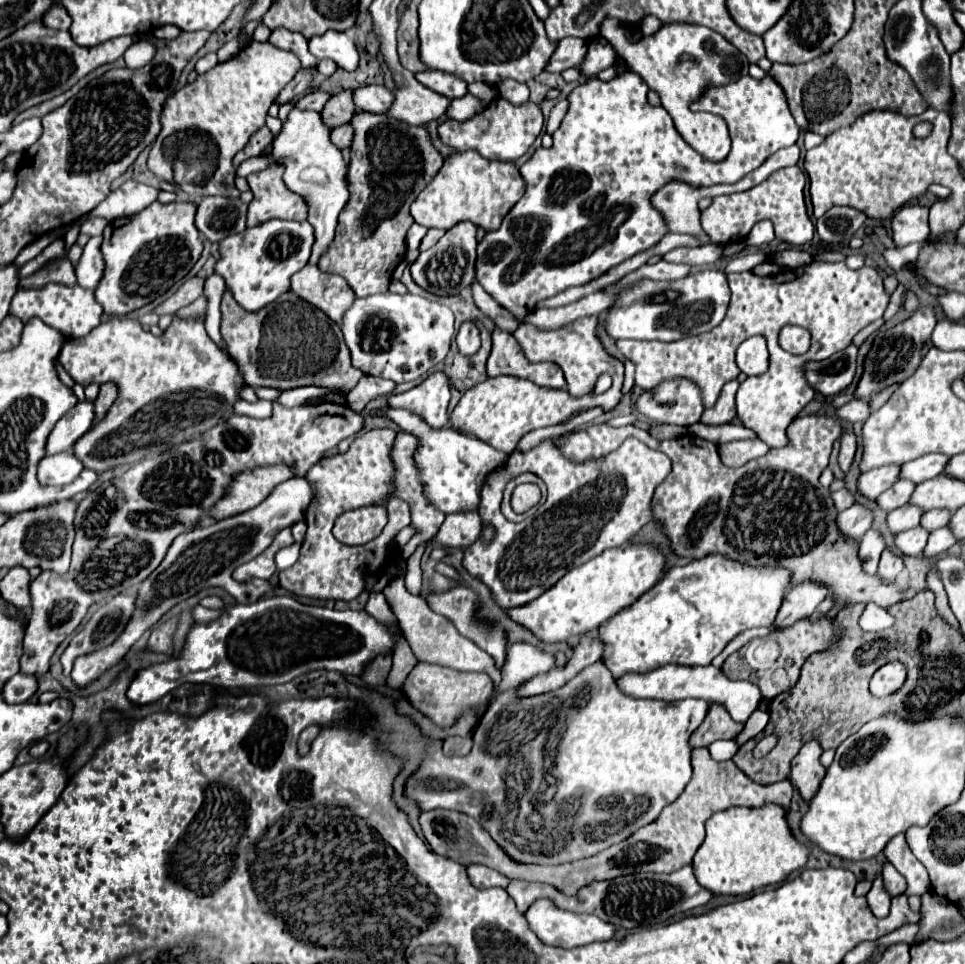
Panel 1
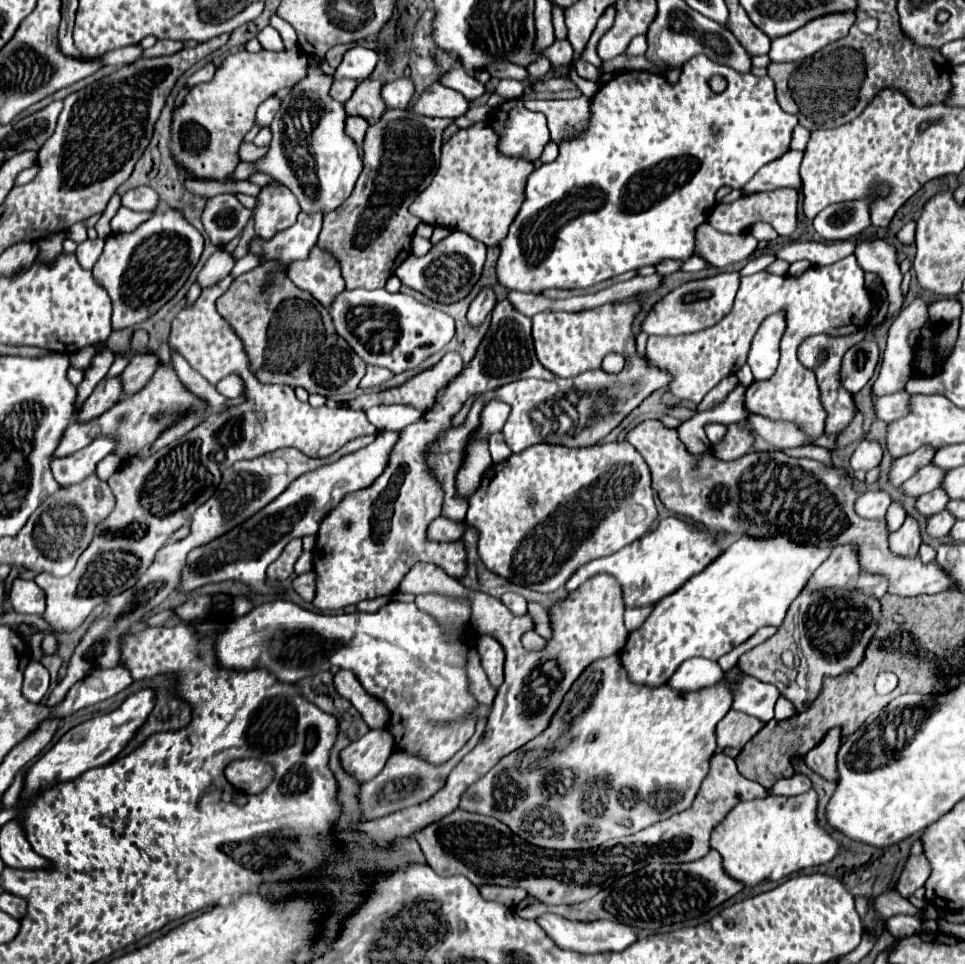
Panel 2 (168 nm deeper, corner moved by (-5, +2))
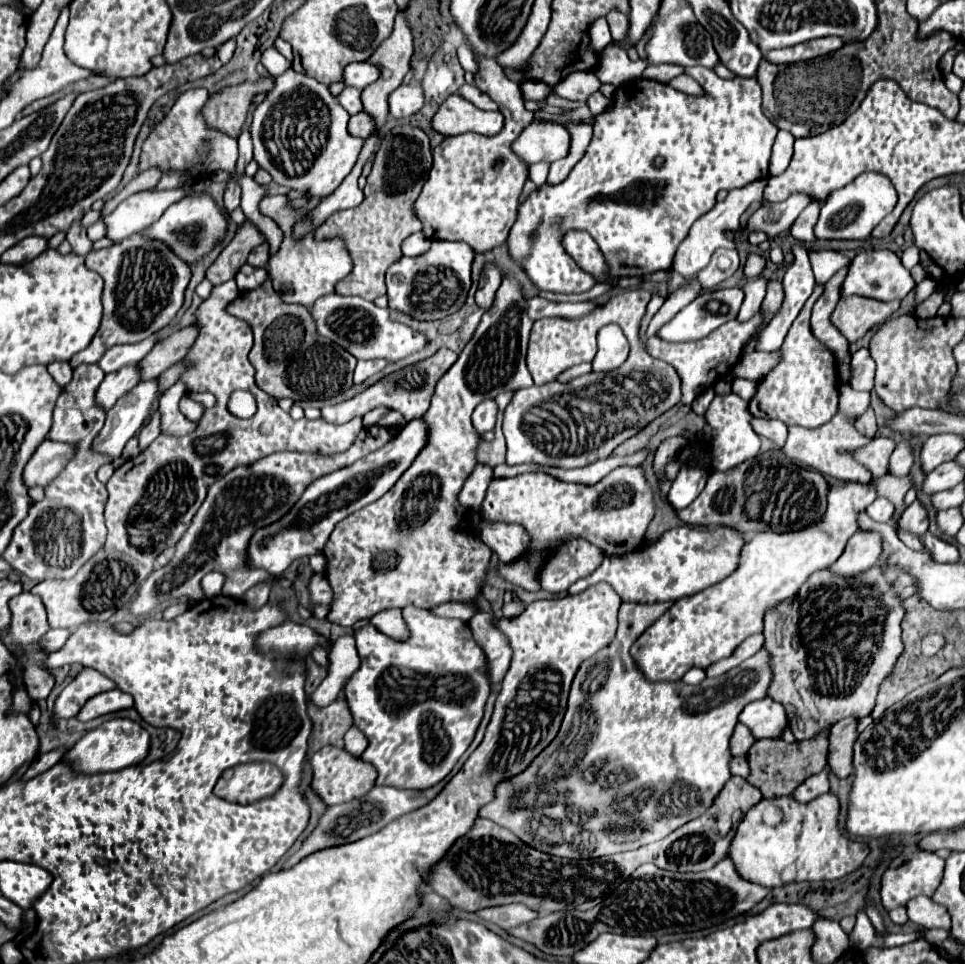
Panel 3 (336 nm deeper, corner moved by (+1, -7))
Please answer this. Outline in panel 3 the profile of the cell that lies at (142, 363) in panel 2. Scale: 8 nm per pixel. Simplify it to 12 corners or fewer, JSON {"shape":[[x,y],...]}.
{"shape":[[189,325],[159,341],[141,359],[143,379],[155,379],[193,347]]}

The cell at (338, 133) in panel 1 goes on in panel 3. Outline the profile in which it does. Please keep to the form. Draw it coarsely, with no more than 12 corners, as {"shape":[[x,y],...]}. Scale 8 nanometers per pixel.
{"shape":[[369,113],[349,119],[349,133],[367,139],[375,133],[375,121]]}

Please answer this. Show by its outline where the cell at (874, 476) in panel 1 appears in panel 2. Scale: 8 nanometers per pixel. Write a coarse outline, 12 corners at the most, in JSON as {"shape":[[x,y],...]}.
{"shape":[[933,448],[893,460],[889,484],[901,486],[933,458]]}

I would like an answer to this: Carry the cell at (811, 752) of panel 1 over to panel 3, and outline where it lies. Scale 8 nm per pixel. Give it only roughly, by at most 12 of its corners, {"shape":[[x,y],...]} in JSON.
{"shape":[[857,717],[829,731],[827,763],[837,777],[853,771]]}

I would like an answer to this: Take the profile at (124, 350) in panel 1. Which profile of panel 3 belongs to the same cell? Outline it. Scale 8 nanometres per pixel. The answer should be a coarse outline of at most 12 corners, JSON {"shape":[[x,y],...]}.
{"shape":[[45,439],[23,469],[23,483],[49,485],[71,459],[71,445]]}

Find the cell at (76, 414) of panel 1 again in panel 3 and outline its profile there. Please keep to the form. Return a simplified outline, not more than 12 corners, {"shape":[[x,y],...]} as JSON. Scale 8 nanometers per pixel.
{"shape":[[139,363],[109,373],[97,393],[111,409],[141,381]]}

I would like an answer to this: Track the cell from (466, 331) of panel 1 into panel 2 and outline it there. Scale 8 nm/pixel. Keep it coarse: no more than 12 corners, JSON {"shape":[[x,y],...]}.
{"shape":[[481,290],[471,302],[467,320],[481,326],[495,308],[495,294]]}

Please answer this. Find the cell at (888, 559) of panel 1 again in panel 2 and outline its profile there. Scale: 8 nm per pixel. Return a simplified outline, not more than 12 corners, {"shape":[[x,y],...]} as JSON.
{"shape":[[913,518],[889,534],[895,556],[917,556],[919,524]]}

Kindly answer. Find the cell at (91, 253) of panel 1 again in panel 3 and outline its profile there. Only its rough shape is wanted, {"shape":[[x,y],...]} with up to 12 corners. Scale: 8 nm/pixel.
{"shape":[[75,221],[67,231],[67,241],[73,253],[87,255],[91,241],[87,239],[81,221]]}

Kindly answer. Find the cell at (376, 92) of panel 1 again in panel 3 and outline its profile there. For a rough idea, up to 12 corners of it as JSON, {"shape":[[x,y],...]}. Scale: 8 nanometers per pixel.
{"shape":[[401,85],[389,97],[395,119],[421,111],[419,85]]}

